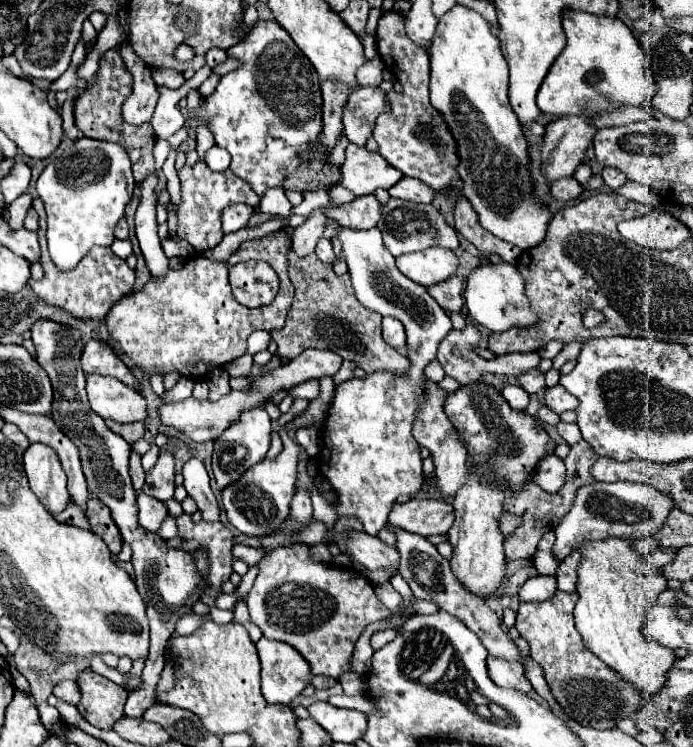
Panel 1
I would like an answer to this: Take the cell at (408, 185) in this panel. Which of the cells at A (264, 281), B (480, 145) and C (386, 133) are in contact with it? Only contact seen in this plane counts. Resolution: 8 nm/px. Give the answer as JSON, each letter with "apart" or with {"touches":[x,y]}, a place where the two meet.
{"A":"apart","B":"apart","C":{"touches":[421,181]}}

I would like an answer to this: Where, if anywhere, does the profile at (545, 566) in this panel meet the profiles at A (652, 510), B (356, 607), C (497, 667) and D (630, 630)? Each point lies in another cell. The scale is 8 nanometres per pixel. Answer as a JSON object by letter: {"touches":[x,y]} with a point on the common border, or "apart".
{"A":{"touches":[553,545]},"B":"apart","C":"apart","D":"apart"}

